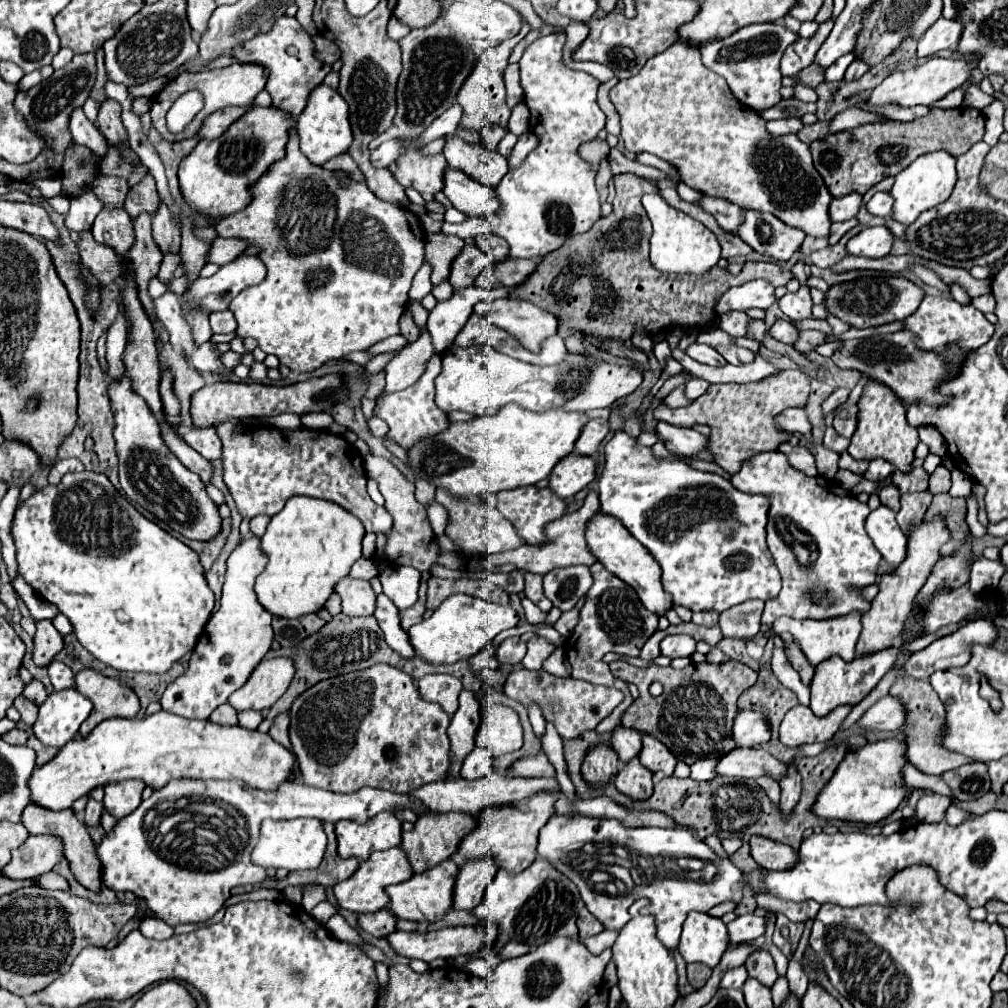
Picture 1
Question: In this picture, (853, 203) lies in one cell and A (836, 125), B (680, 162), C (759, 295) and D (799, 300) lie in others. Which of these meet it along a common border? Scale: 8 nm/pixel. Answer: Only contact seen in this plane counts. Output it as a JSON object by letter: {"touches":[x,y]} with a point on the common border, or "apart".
{"A":"apart","B":{"touches":[828,211]},"C":"apart","D":"apart"}

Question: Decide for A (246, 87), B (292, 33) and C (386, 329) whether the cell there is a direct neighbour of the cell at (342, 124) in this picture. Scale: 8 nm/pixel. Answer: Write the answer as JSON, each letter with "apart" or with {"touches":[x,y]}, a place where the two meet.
{"A":"apart","B":{"touches":[306,100]},"C":{"touches":[301,150]}}

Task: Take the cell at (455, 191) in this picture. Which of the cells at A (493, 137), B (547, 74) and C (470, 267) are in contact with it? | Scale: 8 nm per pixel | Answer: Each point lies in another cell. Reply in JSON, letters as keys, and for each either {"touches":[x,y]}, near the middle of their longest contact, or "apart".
{"A":"apart","B":{"touches":[495,213]},"C":"apart"}

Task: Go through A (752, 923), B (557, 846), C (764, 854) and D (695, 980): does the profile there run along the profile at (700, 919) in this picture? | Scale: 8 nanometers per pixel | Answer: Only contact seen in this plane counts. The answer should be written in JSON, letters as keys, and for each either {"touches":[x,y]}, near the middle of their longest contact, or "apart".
{"A":{"touches":[727,933]},"B":{"touches":[683,923]},"C":"apart","D":{"touches":[701,962]}}

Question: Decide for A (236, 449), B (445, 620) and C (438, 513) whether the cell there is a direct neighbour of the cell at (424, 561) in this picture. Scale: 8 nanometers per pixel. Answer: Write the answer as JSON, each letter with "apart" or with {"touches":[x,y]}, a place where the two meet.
{"A":{"touches":[391,518]},"B":"apart","C":{"touches":[429,522]}}

